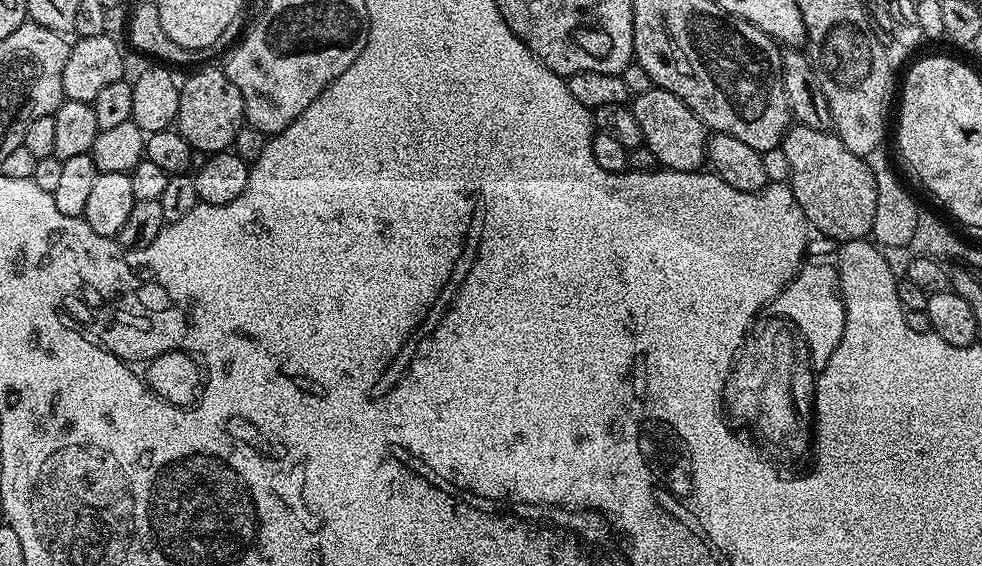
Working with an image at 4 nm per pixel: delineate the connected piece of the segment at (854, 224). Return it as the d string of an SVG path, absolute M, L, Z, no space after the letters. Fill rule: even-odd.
M798 123L789 127L782 147L790 162L788 184L796 199L796 206L802 210L805 220L833 236L865 239L874 226L874 210L878 206L878 190L874 174L868 169L867 159L858 154L850 154L850 150L846 150L844 143L836 137L835 131L810 130L810 126Z

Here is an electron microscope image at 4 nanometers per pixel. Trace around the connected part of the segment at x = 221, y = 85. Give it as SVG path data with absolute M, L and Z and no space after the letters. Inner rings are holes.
M219 67L204 68L196 72L188 81L180 84L180 101L178 102L178 114L176 115L175 127L186 138L191 148L197 148L209 154L214 152L227 152L236 143L236 135L240 128L245 127L244 103L242 94L238 94L238 86L230 82L230 78Z

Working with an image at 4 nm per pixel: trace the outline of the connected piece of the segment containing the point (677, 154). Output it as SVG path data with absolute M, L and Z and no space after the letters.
M654 86L646 94L632 96L630 107L642 130L643 147L651 150L661 169L694 172L705 167L710 132L682 98Z

